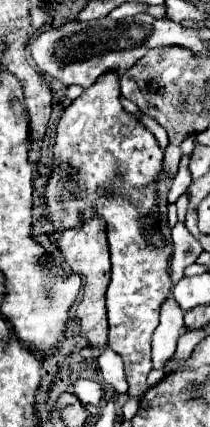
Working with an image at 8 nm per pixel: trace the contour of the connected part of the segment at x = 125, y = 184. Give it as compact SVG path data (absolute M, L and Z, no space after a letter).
M107 73L105 77L101 77L101 81L97 81L97 85L91 85L89 89L85 89L85 93L75 99L63 113L59 125L57 125L57 143L55 143L55 169L53 169L53 175L49 179L49 185L47 185L47 191L45 191L45 215L43 215L43 227L45 229L53 229L53 225L57 223L63 223L65 229L71 229L71 227L77 227L83 223L83 219L89 219L93 215L101 215L105 217L107 221L107 239L109 239L109 245L111 245L111 285L107 289L107 315L109 315L109 347L119 353L125 361L125 373L127 373L127 381L129 381L129 395L133 397L141 397L145 391L147 391L147 375L149 371L153 369L153 363L151 363L151 335L153 335L153 329L157 327L157 321L159 321L159 307L161 303L165 301L169 289L171 289L171 277L169 277L169 257L171 257L171 245L167 245L161 229L159 229L159 209L157 209L157 201L155 201L155 179L161 171L161 163L163 163L163 149L157 145L155 137L137 121L137 117L129 119L129 115L123 111L121 107L121 99L119 99L119 77L113 77L113 73Z

